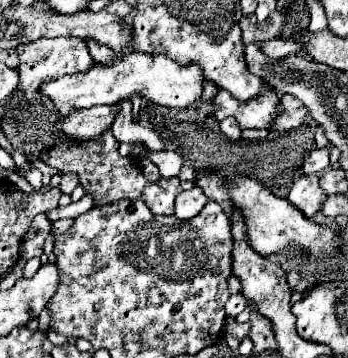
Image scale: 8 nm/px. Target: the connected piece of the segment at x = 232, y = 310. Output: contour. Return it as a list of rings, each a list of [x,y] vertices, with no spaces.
[[[236,293],[236,295],[230,295],[230,299],[226,301],[226,317],[236,317],[240,311],[244,311],[244,299]]]

